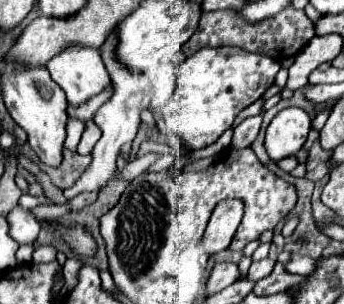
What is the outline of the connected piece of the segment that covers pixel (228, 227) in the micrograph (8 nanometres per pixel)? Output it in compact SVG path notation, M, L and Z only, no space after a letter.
M237 199L221 201L215 207L209 225L201 237L201 249L205 255L215 255L229 247L241 223L241 215L243 215L243 203Z

